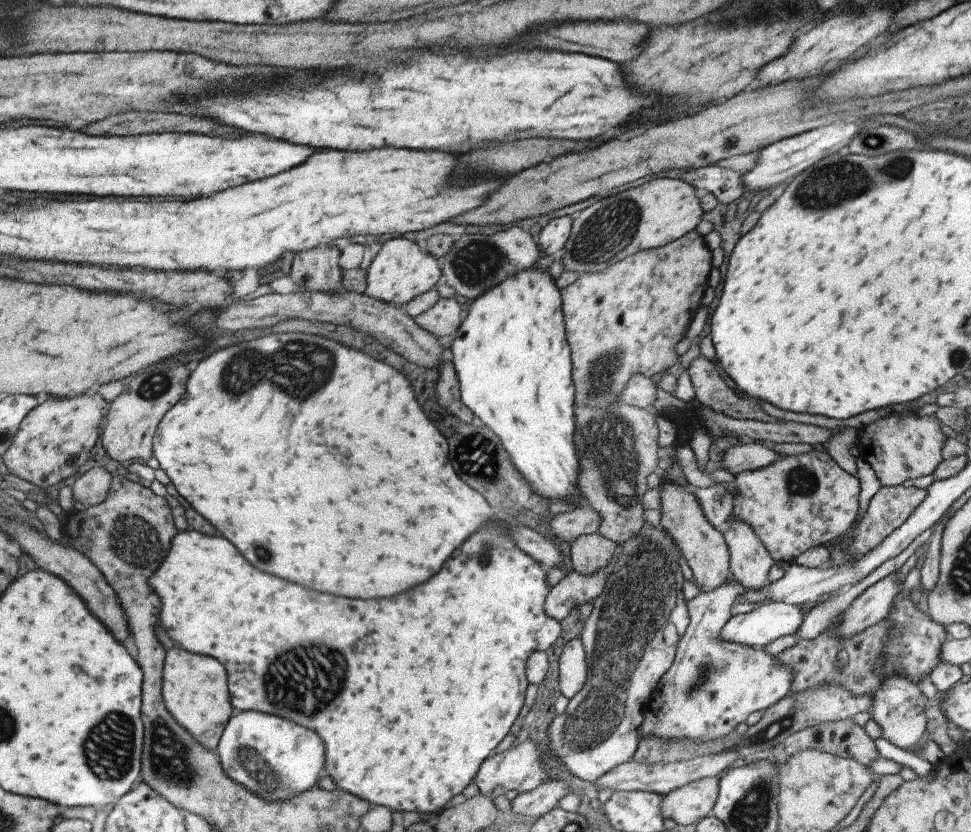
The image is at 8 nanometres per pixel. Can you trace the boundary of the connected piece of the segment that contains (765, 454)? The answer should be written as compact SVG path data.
M739 442L724 452L721 458L721 468L736 476L741 472L753 471L772 464L780 457L784 456L780 456L762 444Z

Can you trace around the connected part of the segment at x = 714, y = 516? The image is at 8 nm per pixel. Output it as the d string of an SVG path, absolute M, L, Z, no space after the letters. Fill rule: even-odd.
M716 483L712 486L697 489L693 493L697 496L706 518L711 525L722 530L733 514L736 494L733 495L723 483Z

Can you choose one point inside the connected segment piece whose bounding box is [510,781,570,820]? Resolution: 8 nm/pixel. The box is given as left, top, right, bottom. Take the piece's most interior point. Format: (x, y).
(528, 805)

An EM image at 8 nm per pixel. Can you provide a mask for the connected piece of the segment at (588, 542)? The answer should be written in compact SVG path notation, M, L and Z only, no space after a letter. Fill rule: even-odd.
M600 532L580 535L570 546L572 570L580 574L595 573L615 557L617 546Z

